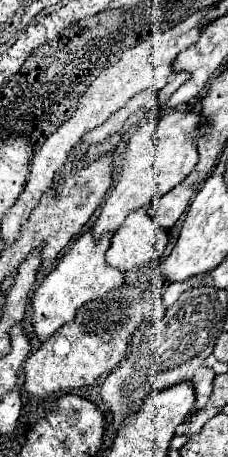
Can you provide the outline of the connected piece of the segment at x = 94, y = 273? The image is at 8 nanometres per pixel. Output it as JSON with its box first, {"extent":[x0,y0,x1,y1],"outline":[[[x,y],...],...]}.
{"extent":[31,232,123,342],"outline":[[[89,232],[81,234],[73,246],[63,254],[59,264],[45,276],[41,286],[31,296],[31,330],[33,334],[45,342],[49,336],[53,336],[63,324],[69,324],[75,320],[75,314],[79,308],[83,308],[87,302],[103,298],[107,292],[119,288],[123,280],[123,272],[117,268],[111,268],[105,262],[105,252],[111,244],[111,234],[103,236],[101,240],[93,240]]]}

